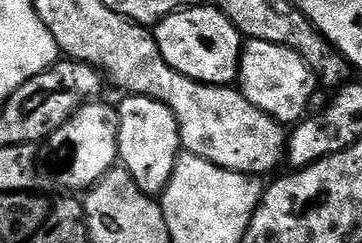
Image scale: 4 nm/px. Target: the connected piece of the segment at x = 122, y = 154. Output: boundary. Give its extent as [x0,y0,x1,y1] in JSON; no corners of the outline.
[116,96,183,197]

